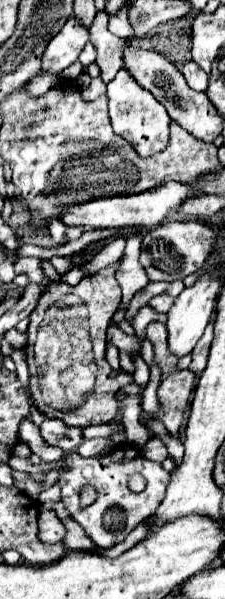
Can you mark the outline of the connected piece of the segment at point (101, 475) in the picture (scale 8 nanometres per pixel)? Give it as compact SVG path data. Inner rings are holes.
M123 444L123 446L115 448L105 458L83 458L77 452L71 452L71 454L67 454L63 458L63 464L67 464L69 470L63 470L59 474L61 500L63 500L63 504L67 508L67 512L71 514L71 518L75 522L79 522L79 526L85 530L85 534L99 548L111 548L111 546L123 542L127 538L127 534L137 524L141 524L143 520L153 516L157 506L159 506L159 502L165 496L165 488L167 488L169 478L171 478L171 474L167 470L163 470L161 464L143 458L139 454L139 450L135 450L129 444ZM135 472L143 474L147 478L147 488L141 494L131 492L129 486L127 486L129 476L135 474ZM85 484L95 486L99 498L89 508L79 508L79 490Z

